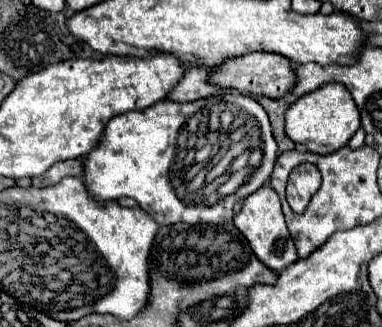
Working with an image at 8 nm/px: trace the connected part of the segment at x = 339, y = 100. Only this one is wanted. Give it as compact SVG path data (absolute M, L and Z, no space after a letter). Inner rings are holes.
M330 83L320 87L318 91L298 97L284 113L284 123L286 123L286 135L296 145L306 145L306 147L310 145L308 149L316 153L332 153L342 149L350 141L350 137L358 131L360 113L350 91L346 91L342 83ZM318 147L324 147L328 151L318 151Z

